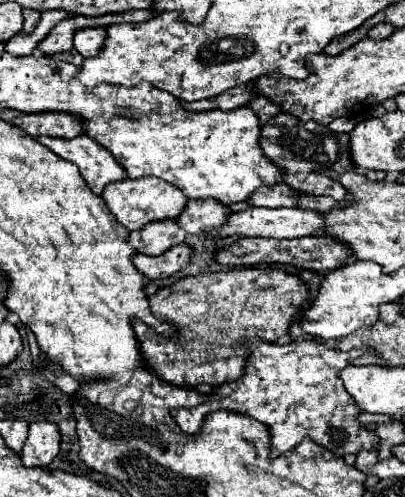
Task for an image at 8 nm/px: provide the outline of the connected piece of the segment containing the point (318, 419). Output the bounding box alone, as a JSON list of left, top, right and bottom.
[172,340,376,458]

